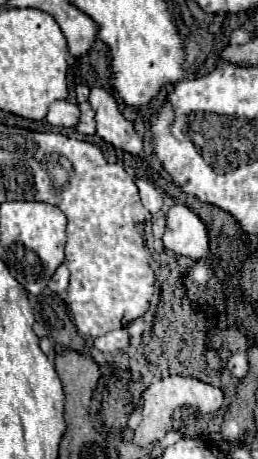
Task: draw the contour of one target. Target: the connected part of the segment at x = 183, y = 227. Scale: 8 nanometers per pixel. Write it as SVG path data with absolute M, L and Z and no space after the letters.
M172 205L166 213L164 247L176 255L202 259L208 255L208 233L206 225L186 205Z

